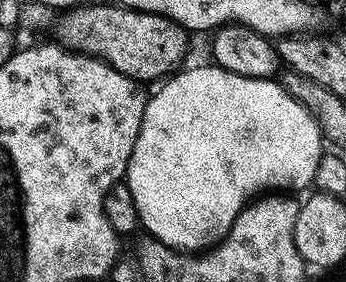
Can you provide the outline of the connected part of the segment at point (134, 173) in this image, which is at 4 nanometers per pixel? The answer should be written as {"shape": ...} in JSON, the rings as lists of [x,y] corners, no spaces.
{"shape":[[[207,64],[200,65],[197,69],[181,68],[179,72],[169,76],[159,86],[161,89],[152,98],[149,96],[145,100],[138,139],[134,143],[134,151],[128,160],[126,183],[130,187],[130,195],[134,195],[134,203],[138,207],[138,215],[140,216],[140,225],[143,228],[148,228],[147,236],[149,238],[160,241],[164,245],[169,245],[171,249],[177,251],[204,251],[215,246],[217,242],[227,237],[232,230],[232,224],[236,222],[236,216],[243,211],[244,206],[249,204],[257,195],[263,194],[267,190],[264,189],[266,187],[280,187],[282,189],[279,190],[292,191],[288,189],[304,189],[307,185],[311,186],[315,179],[315,173],[319,171],[322,156],[322,150],[320,150],[320,136],[322,136],[320,124],[316,122],[316,118],[312,116],[311,111],[301,101],[297,101],[280,84],[279,80],[243,77],[226,71],[218,64]]]}

